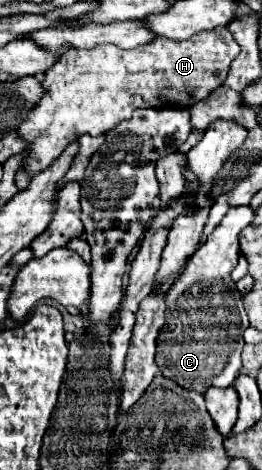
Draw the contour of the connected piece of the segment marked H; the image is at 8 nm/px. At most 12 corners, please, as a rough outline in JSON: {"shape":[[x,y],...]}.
{"shape":[[227,27],[133,51],[73,49],[21,123],[29,173],[139,107],[205,101]]}

